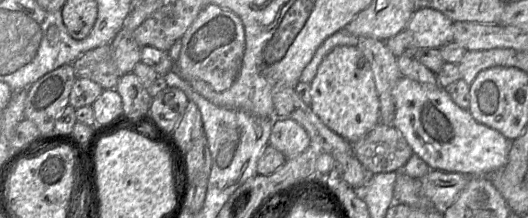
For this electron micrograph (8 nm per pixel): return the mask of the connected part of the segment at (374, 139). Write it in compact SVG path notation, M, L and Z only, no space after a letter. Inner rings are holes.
M378 123L352 144L352 152L369 174L399 171L414 154L393 125Z

